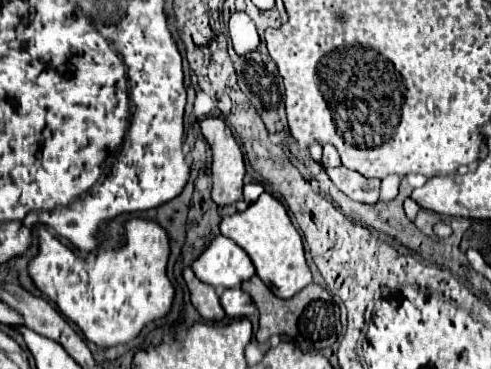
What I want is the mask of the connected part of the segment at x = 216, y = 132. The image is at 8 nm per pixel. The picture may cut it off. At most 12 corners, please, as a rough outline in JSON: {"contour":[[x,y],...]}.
{"contour":[[218,117],[200,123],[210,143],[212,201],[242,199],[244,155]]}

